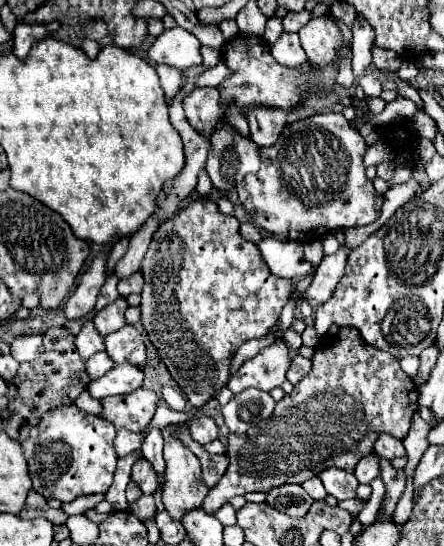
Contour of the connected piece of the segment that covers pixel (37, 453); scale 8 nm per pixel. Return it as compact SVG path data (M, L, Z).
M76 405L46 411L40 425L36 425L22 443L28 473L32 477L32 489L46 499L54 497L58 501L74 501L82 495L106 493L112 485L118 461L112 443L114 437L116 427L110 421L90 415Z

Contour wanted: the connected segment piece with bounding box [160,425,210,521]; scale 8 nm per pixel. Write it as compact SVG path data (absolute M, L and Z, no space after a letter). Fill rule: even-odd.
M166 425L160 431L164 437L164 459L166 459L166 479L164 479L164 487L162 487L162 503L168 511L168 515L172 519L180 521L180 517L188 509L196 509L196 505L202 505L210 487L200 477L202 475L200 473L200 459L178 439L180 429L176 425Z

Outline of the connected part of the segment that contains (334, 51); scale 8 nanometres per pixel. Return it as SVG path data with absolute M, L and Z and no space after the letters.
M330 15L310 19L298 31L298 35L300 35L302 47L304 47L306 55L308 55L308 61L314 63L314 65L332 63L338 57L340 47L344 43L342 31L340 31L338 23Z

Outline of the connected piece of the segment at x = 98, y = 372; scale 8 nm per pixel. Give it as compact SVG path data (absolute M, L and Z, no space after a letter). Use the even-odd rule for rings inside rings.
M96 353L92 355L88 361L86 361L86 371L90 375L90 379L96 379L96 377L102 377L106 371L110 371L114 367L114 361L110 361L108 353Z

